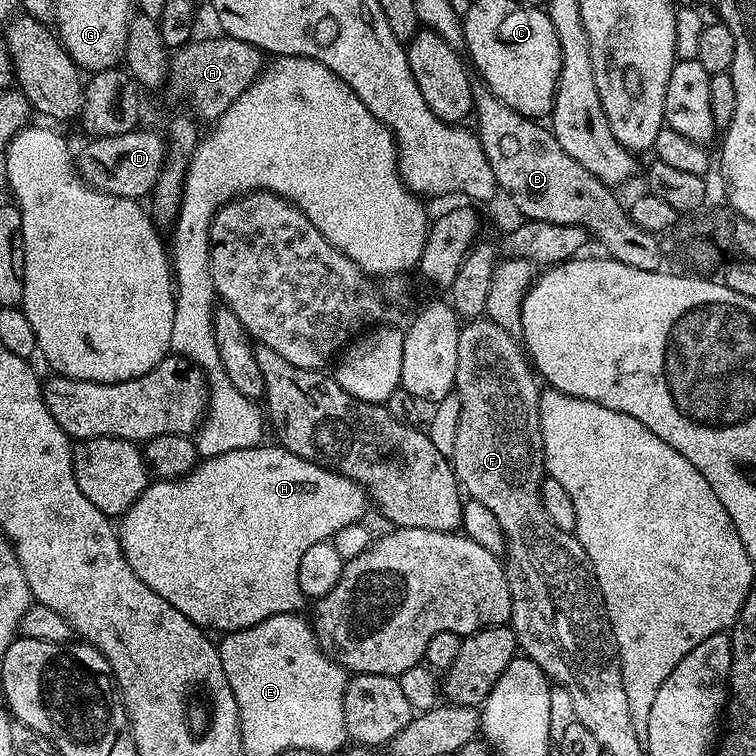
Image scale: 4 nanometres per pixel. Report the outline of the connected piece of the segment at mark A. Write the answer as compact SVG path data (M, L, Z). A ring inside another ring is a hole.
M217 35L217 40L200 40L189 42L179 49L178 56L188 67L188 92L192 95L195 115L201 121L215 122L265 71L260 49L246 42L236 40L234 36Z

